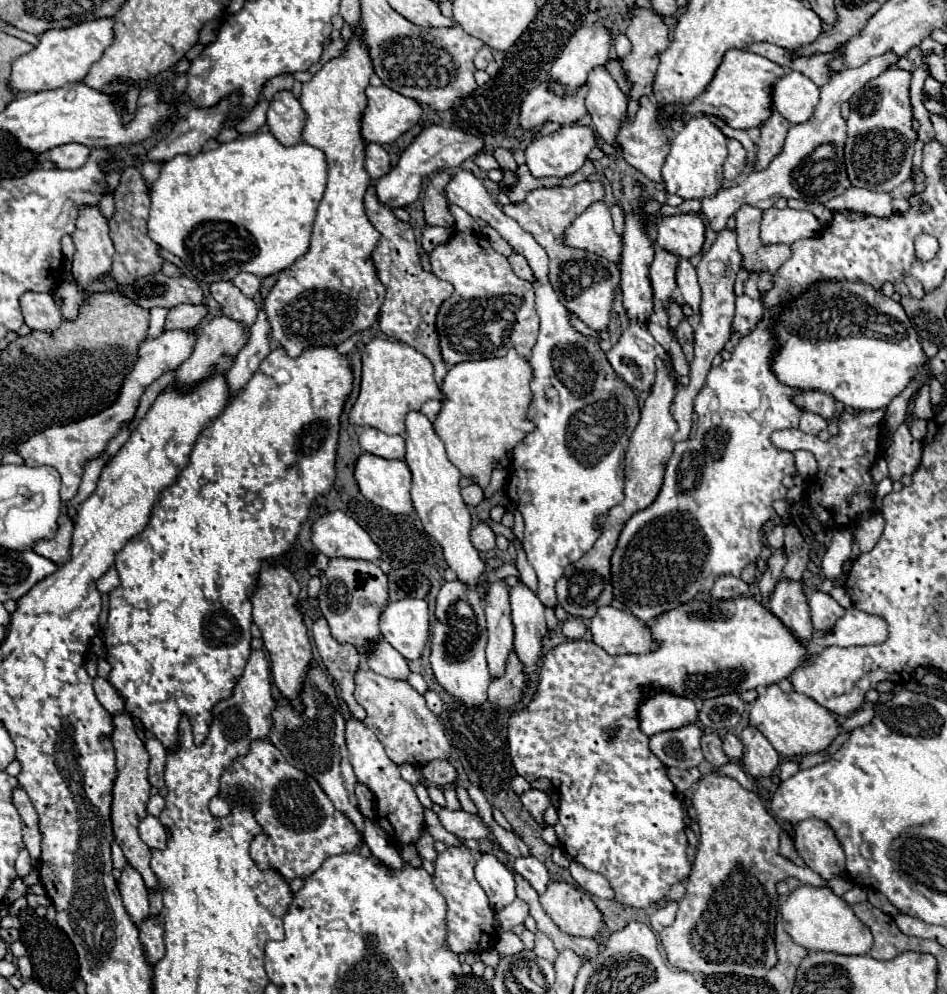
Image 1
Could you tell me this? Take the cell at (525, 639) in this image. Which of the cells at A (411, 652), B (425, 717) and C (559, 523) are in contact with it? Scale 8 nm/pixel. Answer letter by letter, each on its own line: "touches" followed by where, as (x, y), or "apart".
A: apart
B: apart
C: touches (540, 600)

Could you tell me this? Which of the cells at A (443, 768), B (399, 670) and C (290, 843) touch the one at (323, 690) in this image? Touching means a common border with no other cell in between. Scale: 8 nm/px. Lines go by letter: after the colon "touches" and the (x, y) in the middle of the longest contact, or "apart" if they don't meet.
A: apart
B: apart
C: touches (318, 783)

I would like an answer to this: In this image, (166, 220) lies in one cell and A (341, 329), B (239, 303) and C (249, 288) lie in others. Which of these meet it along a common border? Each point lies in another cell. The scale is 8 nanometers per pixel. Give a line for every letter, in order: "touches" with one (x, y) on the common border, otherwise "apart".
A: touches (317, 205)
B: touches (218, 280)
C: touches (247, 272)

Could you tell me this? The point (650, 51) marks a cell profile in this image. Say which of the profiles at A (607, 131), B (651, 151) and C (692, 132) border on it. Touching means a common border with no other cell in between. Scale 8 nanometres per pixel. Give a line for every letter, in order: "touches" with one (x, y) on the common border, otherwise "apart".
A: touches (626, 109)
B: touches (638, 106)
C: apart

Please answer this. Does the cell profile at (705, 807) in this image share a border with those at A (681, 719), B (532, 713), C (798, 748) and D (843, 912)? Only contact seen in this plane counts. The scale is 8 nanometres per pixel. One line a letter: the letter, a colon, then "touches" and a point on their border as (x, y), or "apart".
A: apart
B: touches (689, 873)
C: apart
D: touches (813, 886)

